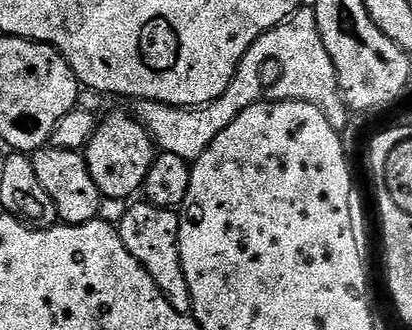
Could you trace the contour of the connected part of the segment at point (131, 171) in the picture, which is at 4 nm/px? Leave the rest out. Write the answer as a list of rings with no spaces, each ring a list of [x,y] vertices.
[[[130,113],[111,114],[100,121],[91,143],[87,145],[85,157],[93,184],[97,184],[104,199],[127,198],[142,191],[143,181],[155,165],[157,147],[147,129]]]

